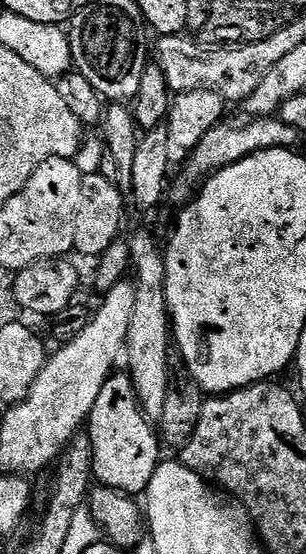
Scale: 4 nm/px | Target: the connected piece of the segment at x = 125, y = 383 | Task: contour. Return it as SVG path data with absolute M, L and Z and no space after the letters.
M113 372L106 379L94 401L93 410L88 414L86 433L92 442L95 481L124 494L143 495L162 461L162 442L157 427L142 412L129 374Z

